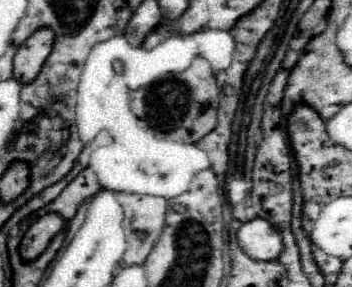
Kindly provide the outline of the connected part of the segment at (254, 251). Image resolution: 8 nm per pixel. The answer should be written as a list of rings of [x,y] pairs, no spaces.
[[[253,219],[243,223],[237,231],[237,241],[251,259],[261,261],[277,259],[283,249],[279,231],[267,219]]]

